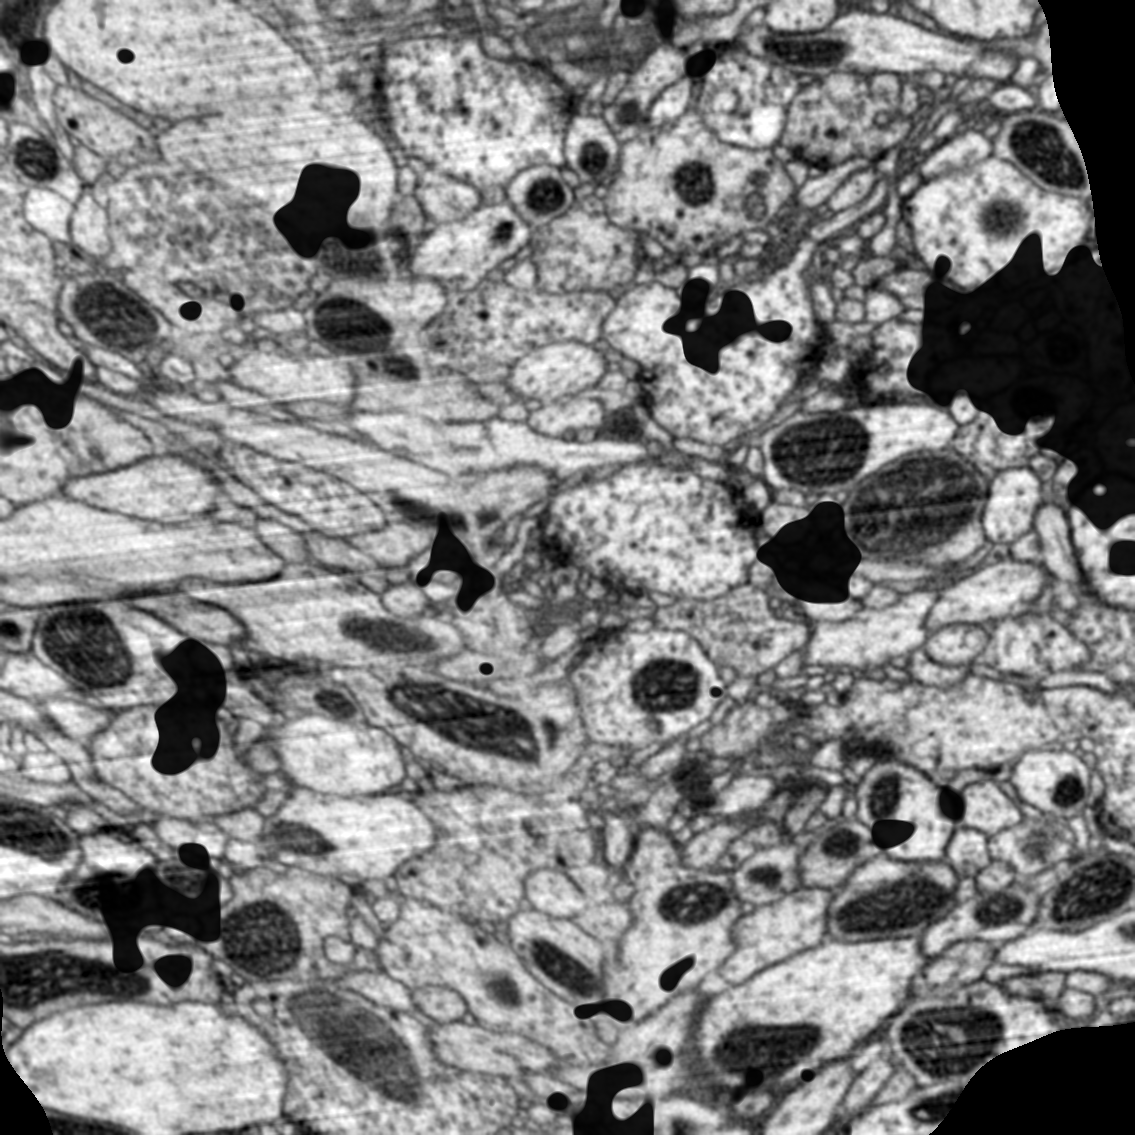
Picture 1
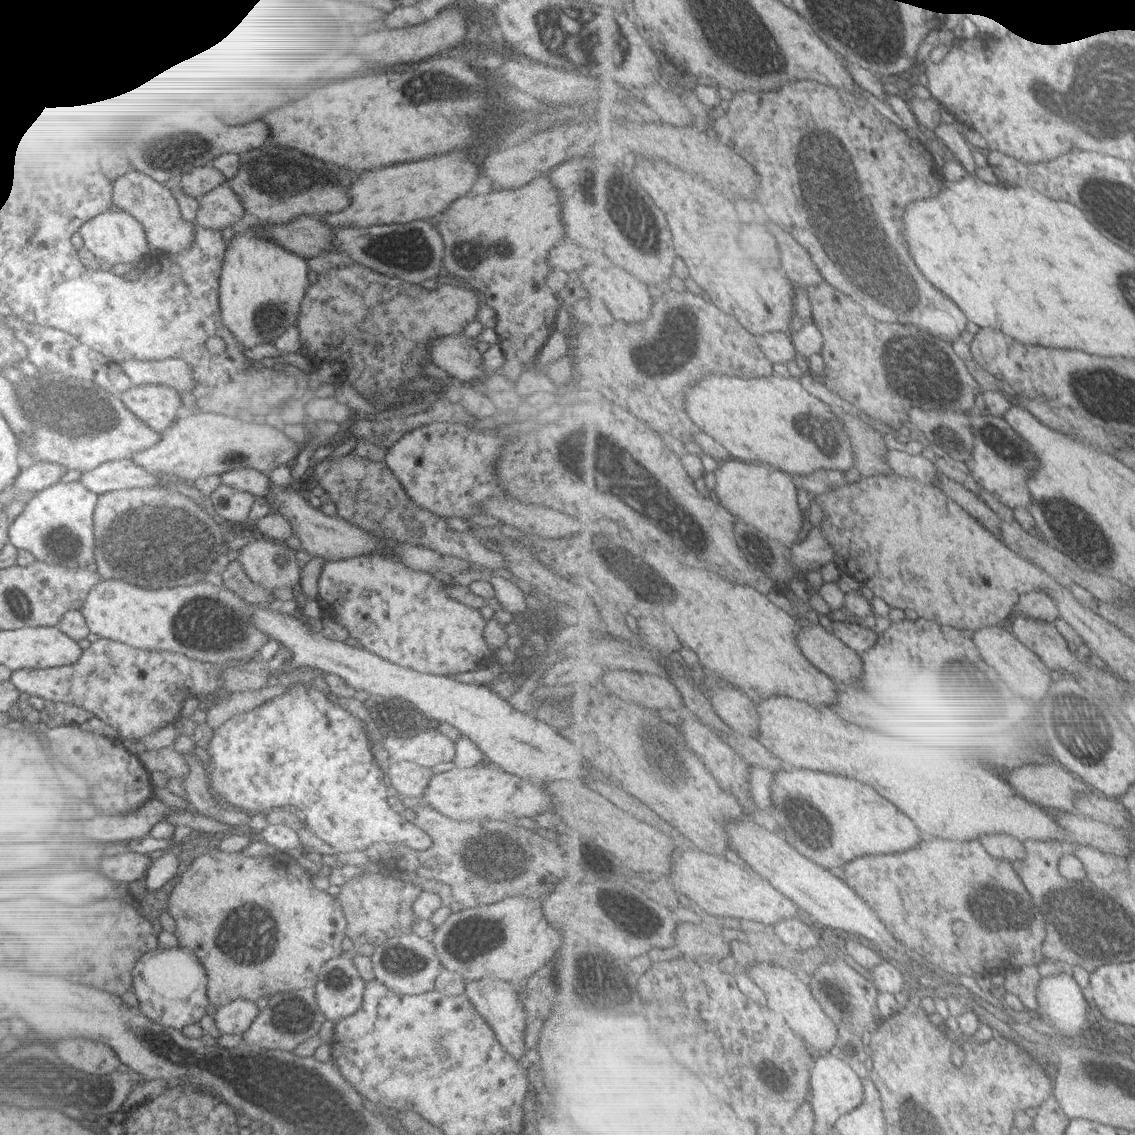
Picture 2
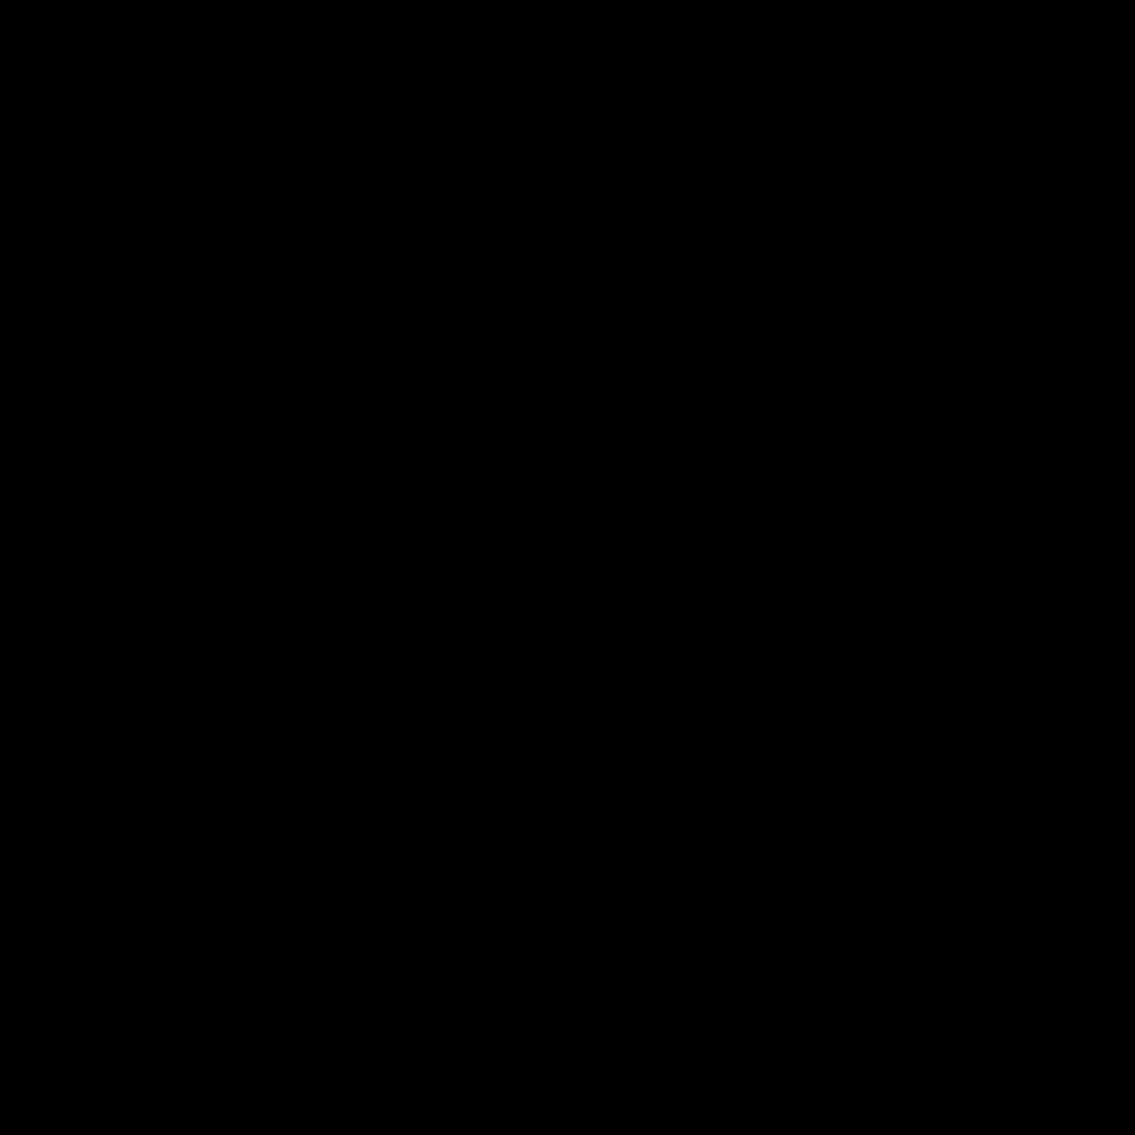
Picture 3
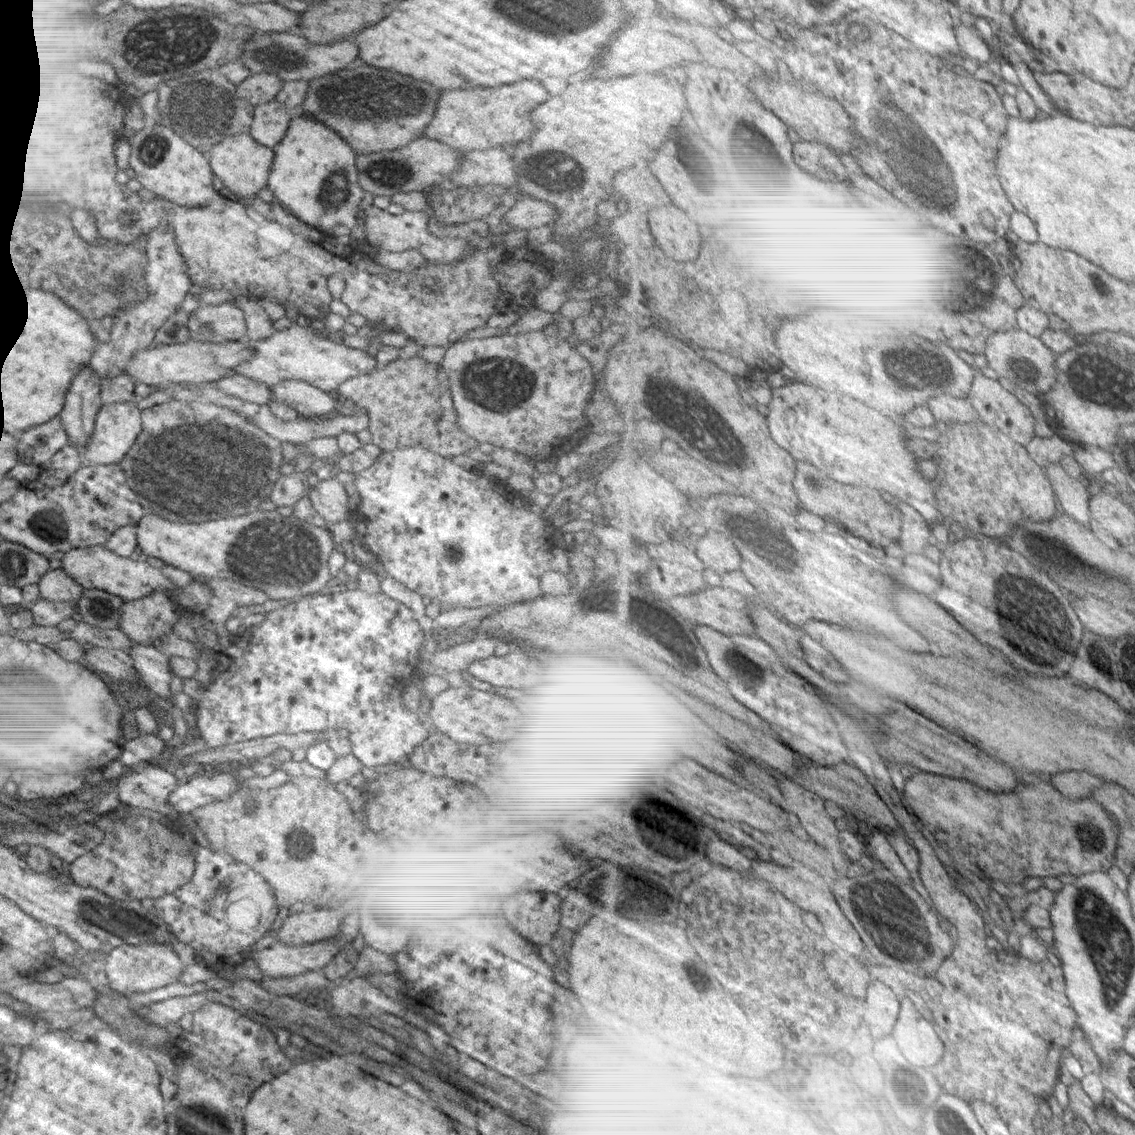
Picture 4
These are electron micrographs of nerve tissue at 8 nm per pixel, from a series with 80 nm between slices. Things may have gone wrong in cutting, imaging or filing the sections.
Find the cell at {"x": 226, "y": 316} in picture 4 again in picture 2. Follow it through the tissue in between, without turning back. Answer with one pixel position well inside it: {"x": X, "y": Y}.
{"x": 157, "y": 406}

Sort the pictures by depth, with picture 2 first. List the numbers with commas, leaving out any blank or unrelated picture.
2, 1, 4

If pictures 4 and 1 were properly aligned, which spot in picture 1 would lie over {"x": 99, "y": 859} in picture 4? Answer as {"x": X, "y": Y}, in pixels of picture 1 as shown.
{"x": 876, "y": 104}

